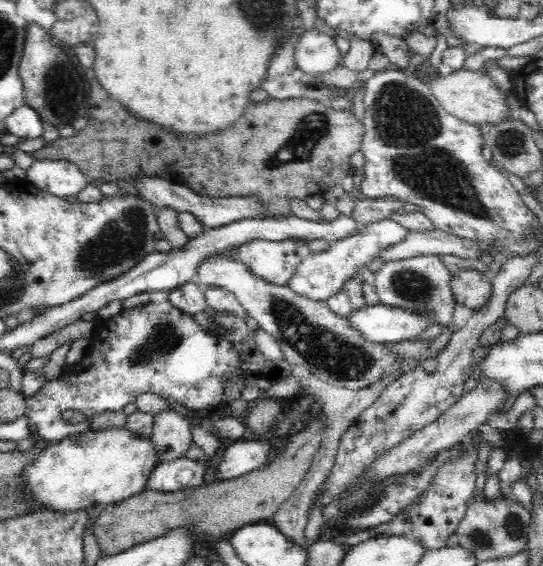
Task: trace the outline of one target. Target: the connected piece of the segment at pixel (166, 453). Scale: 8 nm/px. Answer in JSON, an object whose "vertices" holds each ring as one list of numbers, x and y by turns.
{"vertices":[[170,409,154,416,152,434,151,441,158,462,182,458,195,443,189,421]]}

